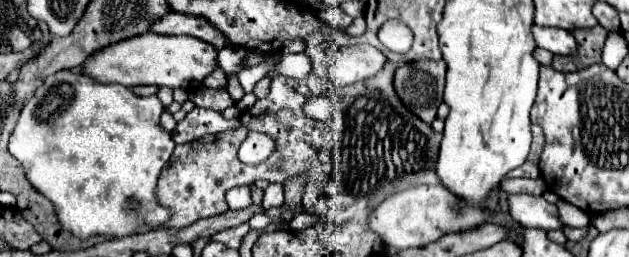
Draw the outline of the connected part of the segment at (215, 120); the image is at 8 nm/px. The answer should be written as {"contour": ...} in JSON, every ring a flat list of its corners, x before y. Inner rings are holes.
{"contour":[[194,108,190,114,186,114,186,118,176,126,176,130,172,132,172,140,174,144,182,144,182,142,190,142,194,138,206,136,206,134,220,134,220,132,228,132,228,130,236,130,240,128,240,118,234,120,226,120,222,114,212,112,212,110,204,110,204,108]]}

